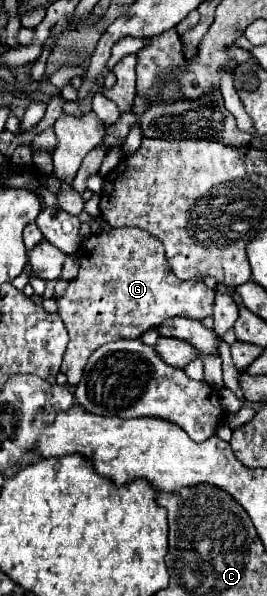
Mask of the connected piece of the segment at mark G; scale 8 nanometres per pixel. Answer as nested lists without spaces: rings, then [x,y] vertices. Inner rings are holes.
[[[132,226],[92,234],[82,242],[78,260],[78,276],[62,296],[56,296],[58,314],[70,334],[62,362],[68,384],[80,382],[88,356],[110,340],[140,338],[146,330],[156,330],[156,326],[172,316],[202,320],[212,314],[216,292],[204,280],[184,282],[174,276],[162,242],[146,230]]]

